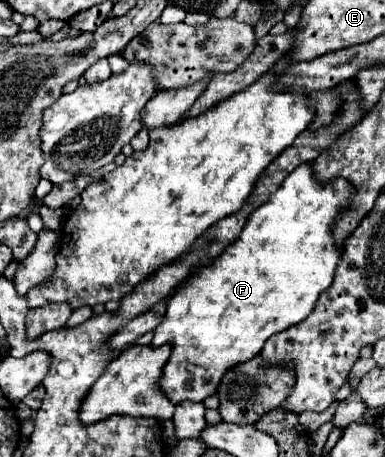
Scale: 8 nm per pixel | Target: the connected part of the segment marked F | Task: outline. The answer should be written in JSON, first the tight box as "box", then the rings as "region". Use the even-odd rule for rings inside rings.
{"box":[152,163,356,403],"region":[[[304,163],[298,171],[292,171],[286,177],[286,183],[282,183],[278,195],[274,195],[270,203],[264,203],[258,211],[250,213],[246,227],[234,243],[230,243],[206,267],[202,265],[200,271],[190,273],[186,283],[182,281],[180,287],[176,287],[174,297],[166,301],[168,311],[164,321],[156,327],[152,339],[152,345],[174,345],[160,379],[162,391],[172,403],[186,399],[204,401],[208,395],[214,395],[226,367],[252,359],[274,333],[304,321],[312,313],[318,297],[328,291],[334,281],[334,273],[344,251],[344,245],[338,245],[334,239],[334,227],[338,217],[350,209],[354,197],[356,187],[348,179],[338,177],[328,183],[318,183],[312,163]]]}

